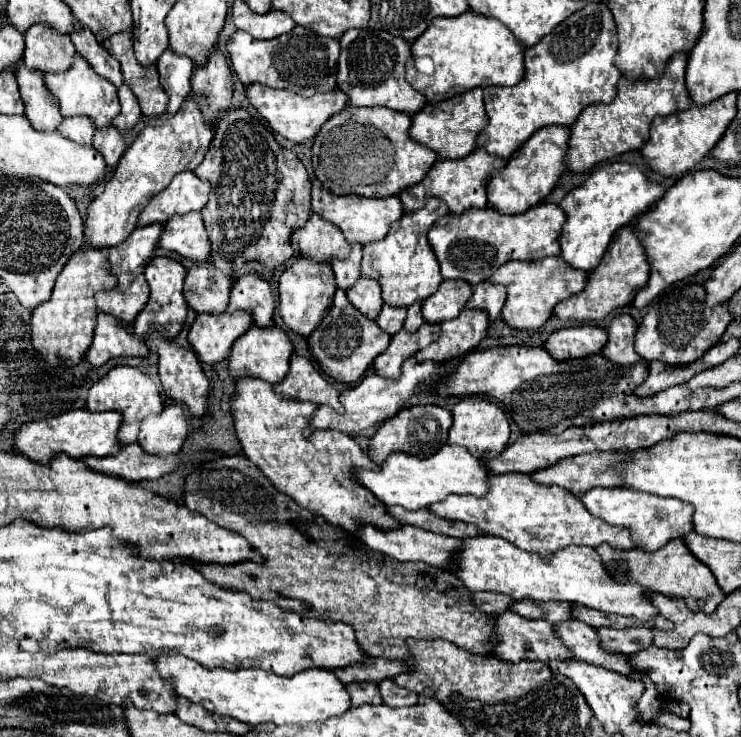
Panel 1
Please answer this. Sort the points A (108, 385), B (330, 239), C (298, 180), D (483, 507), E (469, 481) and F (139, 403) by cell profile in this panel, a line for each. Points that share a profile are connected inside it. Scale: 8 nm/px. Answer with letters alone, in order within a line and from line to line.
A F
B
C
D
E

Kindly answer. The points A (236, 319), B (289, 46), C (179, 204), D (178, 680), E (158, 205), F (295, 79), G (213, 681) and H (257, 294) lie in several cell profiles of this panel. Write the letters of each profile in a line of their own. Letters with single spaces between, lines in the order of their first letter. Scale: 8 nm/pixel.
A
B F
C E
D G
H

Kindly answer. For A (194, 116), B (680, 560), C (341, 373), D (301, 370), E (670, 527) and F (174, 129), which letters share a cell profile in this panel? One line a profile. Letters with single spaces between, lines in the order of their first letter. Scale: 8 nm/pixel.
A F
B
C
D
E

